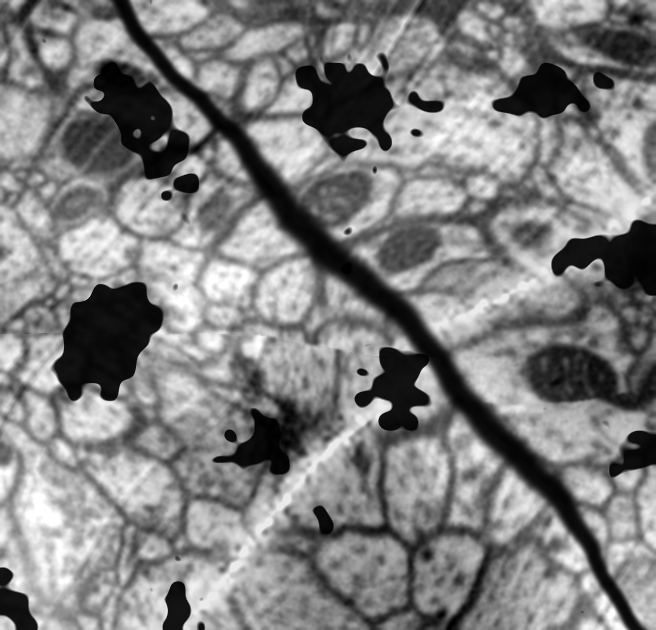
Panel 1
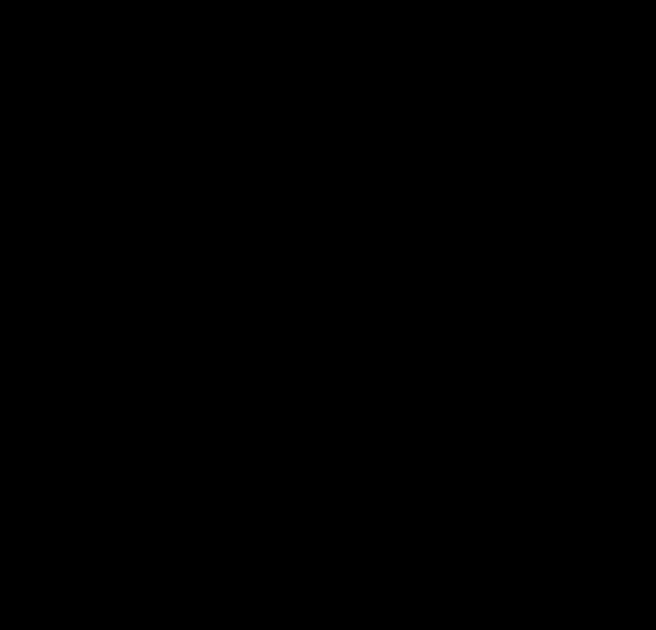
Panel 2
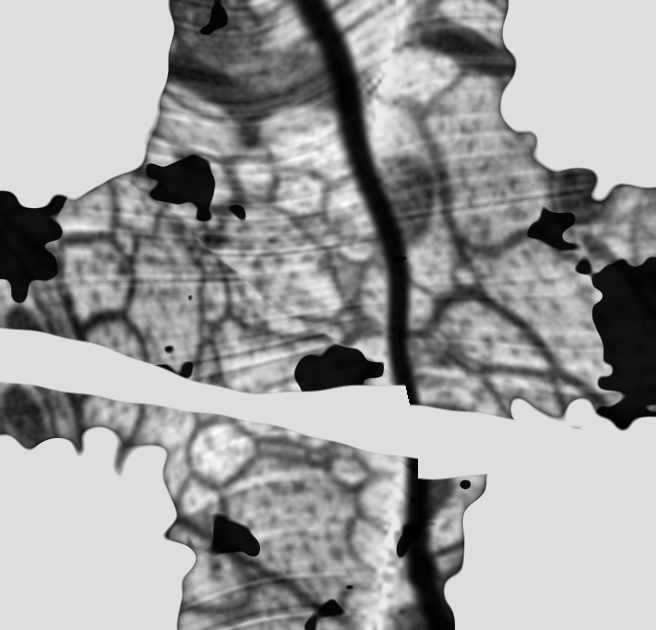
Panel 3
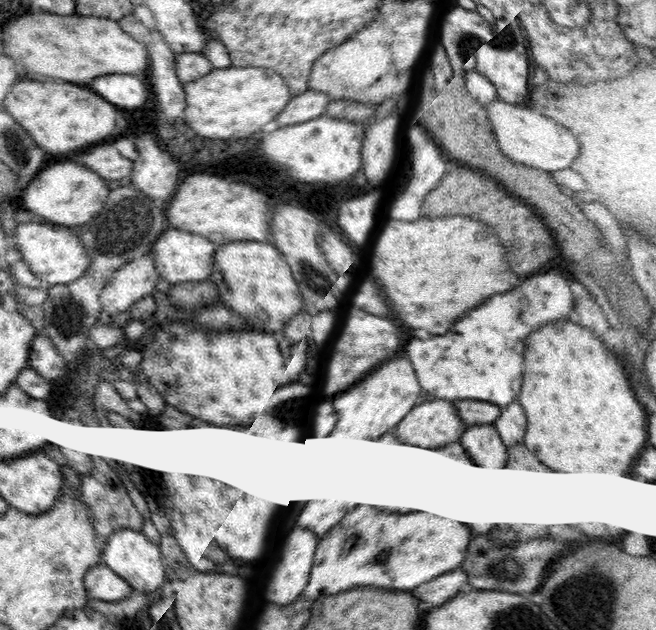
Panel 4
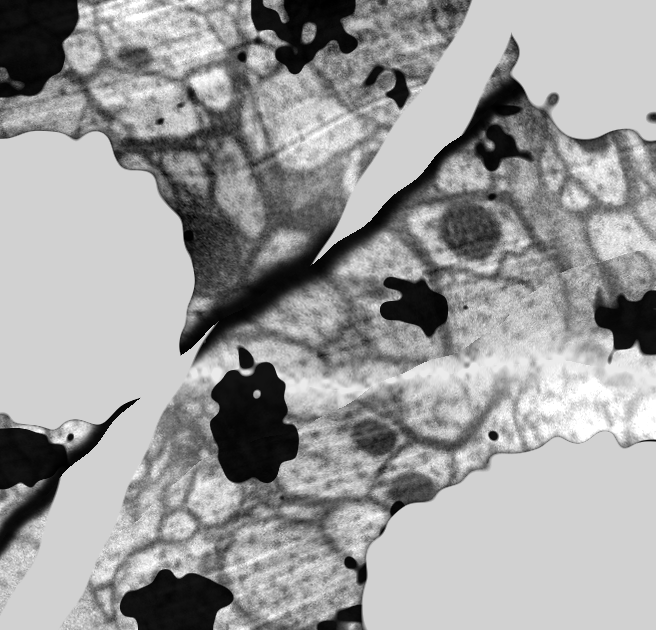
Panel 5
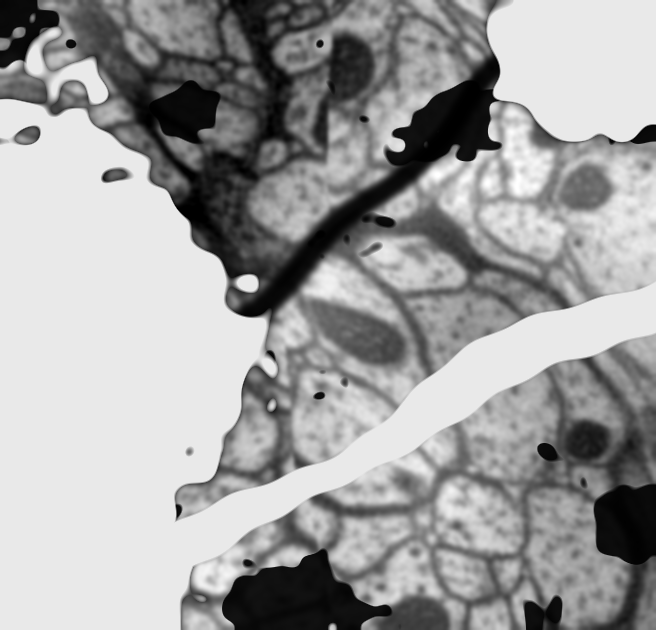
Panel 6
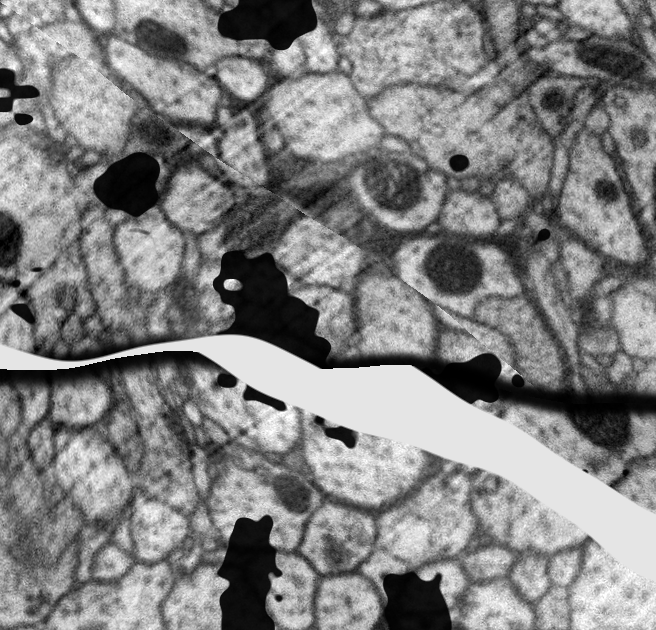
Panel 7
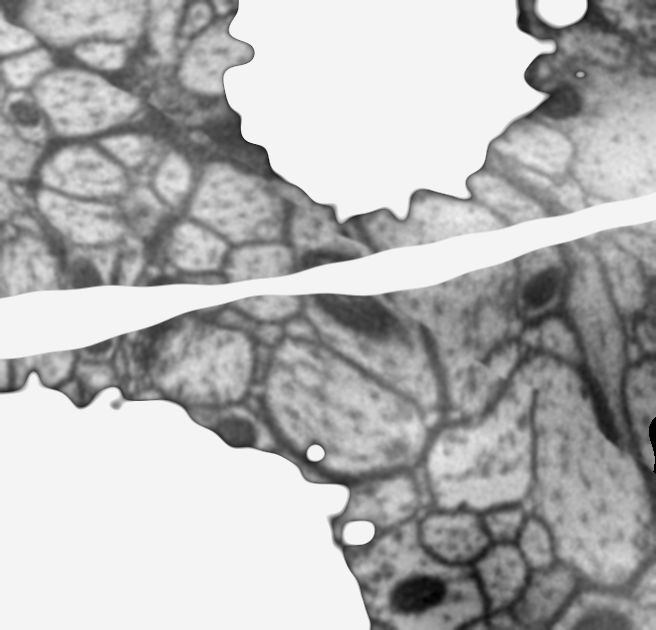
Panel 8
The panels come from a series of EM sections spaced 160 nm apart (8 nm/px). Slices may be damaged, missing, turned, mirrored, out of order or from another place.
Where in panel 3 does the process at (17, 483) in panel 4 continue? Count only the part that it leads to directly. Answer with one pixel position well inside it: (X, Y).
(110, 416)

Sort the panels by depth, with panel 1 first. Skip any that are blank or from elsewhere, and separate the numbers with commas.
1, 7, 5, 4, 8, 6, 3

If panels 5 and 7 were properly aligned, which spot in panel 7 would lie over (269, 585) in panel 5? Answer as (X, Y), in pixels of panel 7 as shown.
(207, 626)

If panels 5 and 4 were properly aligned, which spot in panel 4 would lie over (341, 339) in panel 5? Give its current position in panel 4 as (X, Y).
(283, 319)

